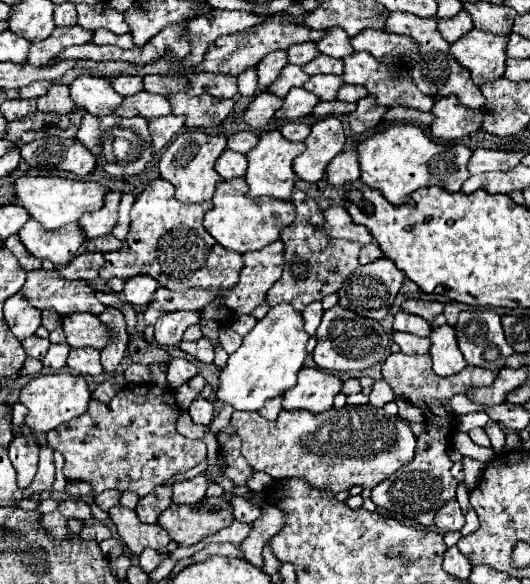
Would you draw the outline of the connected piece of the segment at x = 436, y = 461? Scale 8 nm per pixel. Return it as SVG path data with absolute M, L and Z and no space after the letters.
M396 353L384 361L382 379L392 387L394 393L402 395L404 399L408 399L410 403L414 403L416 407L422 409L428 427L422 435L418 435L416 457L412 459L412 463L408 463L406 467L396 471L396 475L390 475L388 479L384 479L384 483L378 483L372 489L370 499L378 507L388 509L404 519L410 519L422 527L432 527L434 515L442 507L442 503L456 499L456 479L450 473L452 461L446 455L446 449L450 447L450 433L456 427L456 415L452 413L450 397L456 393L466 393L470 387L492 385L492 381L496 379L496 373L490 373L482 367L468 365L452 377L438 377L432 371L430 355L412 355L410 357L404 353Z

